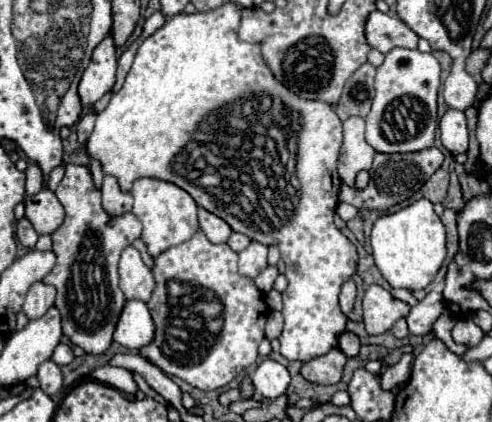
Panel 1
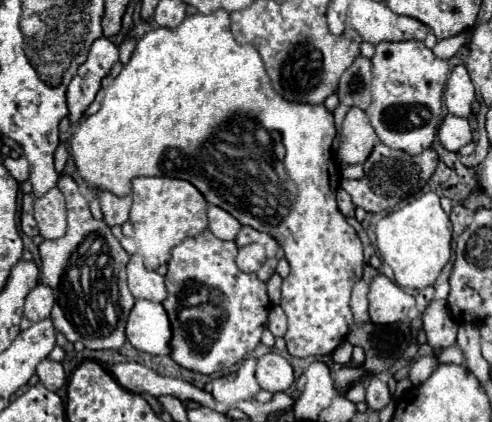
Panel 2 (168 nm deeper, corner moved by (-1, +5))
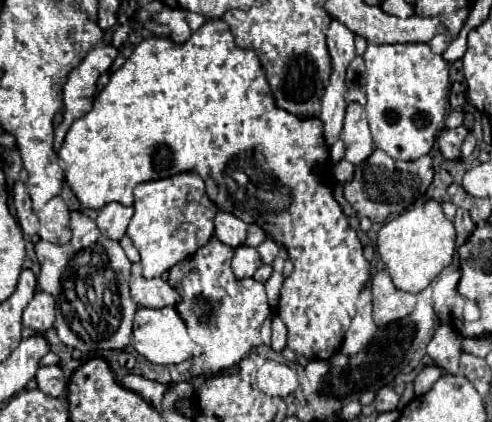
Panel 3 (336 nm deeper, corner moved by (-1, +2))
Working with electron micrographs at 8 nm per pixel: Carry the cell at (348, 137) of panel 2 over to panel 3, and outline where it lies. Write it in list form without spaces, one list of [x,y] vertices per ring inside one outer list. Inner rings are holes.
[[[350,103],[346,107],[344,129],[342,129],[340,137],[342,137],[344,145],[346,145],[346,159],[352,165],[358,165],[364,159],[368,159],[368,155],[372,153],[374,145],[372,145],[372,139],[370,139],[366,113],[364,113],[362,105]]]

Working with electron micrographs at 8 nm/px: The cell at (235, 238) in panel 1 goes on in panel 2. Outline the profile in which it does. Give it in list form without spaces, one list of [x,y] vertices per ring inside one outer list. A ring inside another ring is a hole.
[[[242,226],[234,242],[236,242],[238,246],[246,246],[246,244],[256,242],[256,240],[258,240],[258,236],[260,236],[260,232],[258,232],[258,230],[254,230],[254,228],[250,228],[250,226]]]

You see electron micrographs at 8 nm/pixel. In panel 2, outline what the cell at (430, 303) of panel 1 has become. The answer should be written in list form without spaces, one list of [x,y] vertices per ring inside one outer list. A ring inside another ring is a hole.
[[[432,300],[424,310],[424,324],[422,324],[428,344],[434,348],[448,348],[456,342],[458,324],[450,318],[446,300]]]

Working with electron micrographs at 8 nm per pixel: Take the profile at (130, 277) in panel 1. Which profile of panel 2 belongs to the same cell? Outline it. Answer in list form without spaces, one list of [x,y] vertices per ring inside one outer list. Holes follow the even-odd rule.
[[[138,254],[130,256],[126,274],[128,274],[128,288],[136,300],[146,298],[152,302],[162,302],[166,298],[168,292],[164,286],[164,278],[156,270],[146,268],[142,262],[142,256]]]

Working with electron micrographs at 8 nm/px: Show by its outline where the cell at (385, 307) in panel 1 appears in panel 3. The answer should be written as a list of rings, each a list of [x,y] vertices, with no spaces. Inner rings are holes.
[[[380,271],[372,277],[372,301],[374,301],[374,321],[378,325],[386,325],[398,319],[408,317],[414,311],[416,297],[404,291],[398,291],[390,275],[386,271]]]

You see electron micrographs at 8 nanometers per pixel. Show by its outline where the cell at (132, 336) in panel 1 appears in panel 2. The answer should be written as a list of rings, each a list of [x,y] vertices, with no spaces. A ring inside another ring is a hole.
[[[136,300],[126,322],[128,342],[148,354],[170,354],[170,324],[162,304]]]

